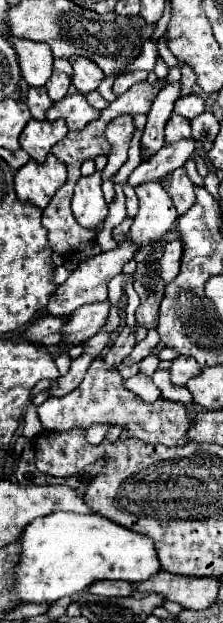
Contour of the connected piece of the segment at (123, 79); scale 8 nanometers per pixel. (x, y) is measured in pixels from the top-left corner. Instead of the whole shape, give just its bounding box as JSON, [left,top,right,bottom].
[113,70,147,96]

